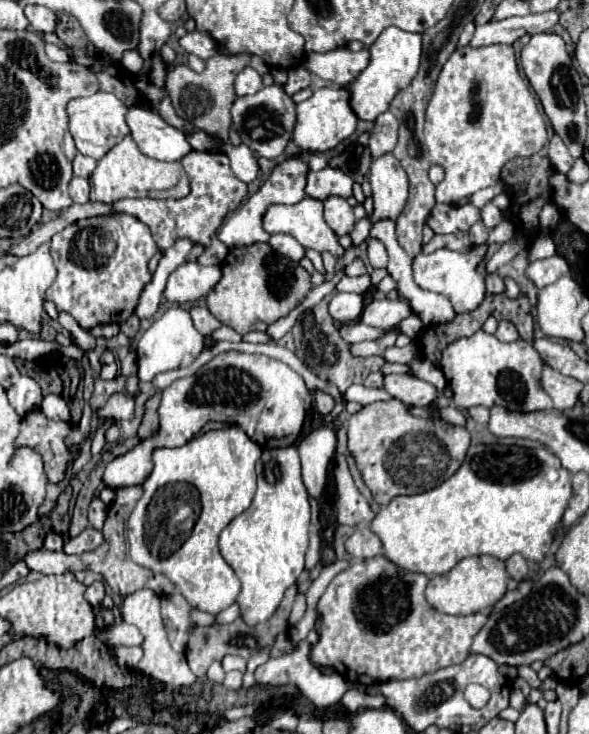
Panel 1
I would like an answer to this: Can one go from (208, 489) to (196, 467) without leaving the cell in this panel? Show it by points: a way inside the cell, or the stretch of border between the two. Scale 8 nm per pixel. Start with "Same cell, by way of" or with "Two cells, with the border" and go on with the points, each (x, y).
Same cell, by way of (203, 478)

